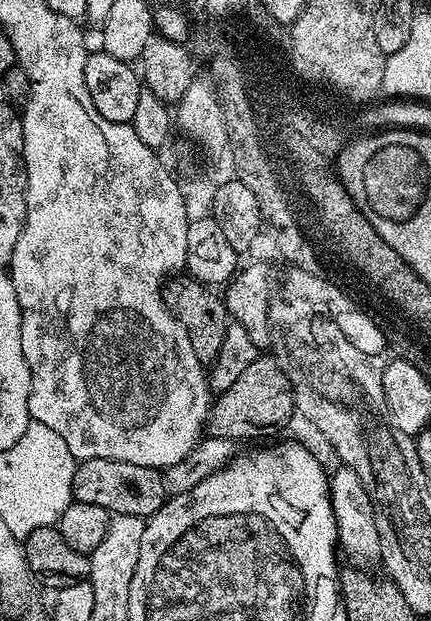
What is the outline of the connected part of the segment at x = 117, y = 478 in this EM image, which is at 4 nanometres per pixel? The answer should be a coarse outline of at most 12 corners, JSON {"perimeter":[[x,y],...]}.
{"perimeter":[[79,461],[73,501],[147,519],[165,504],[163,471]]}

